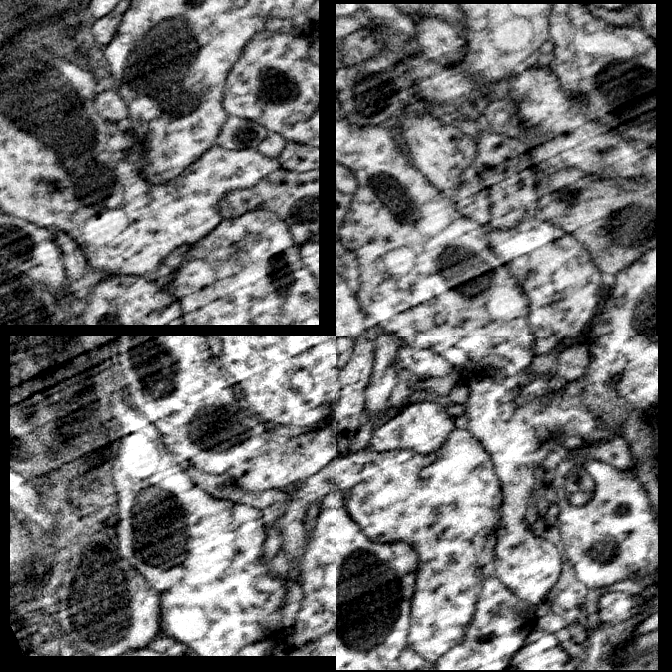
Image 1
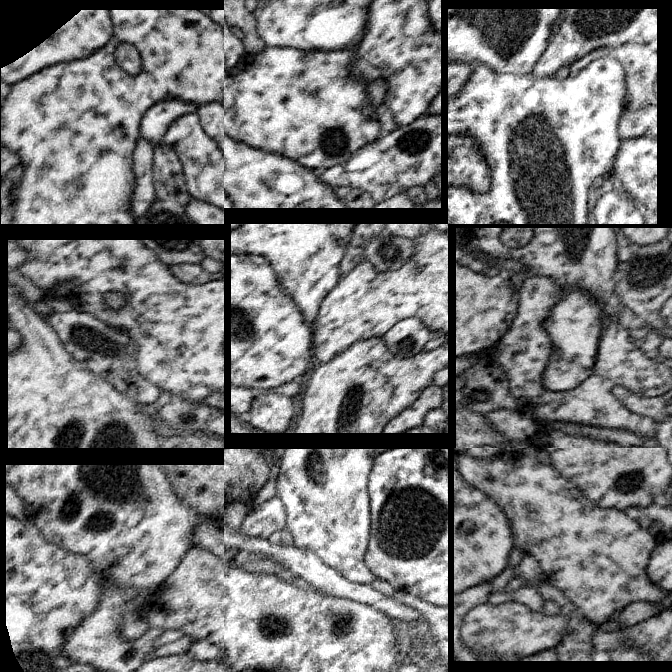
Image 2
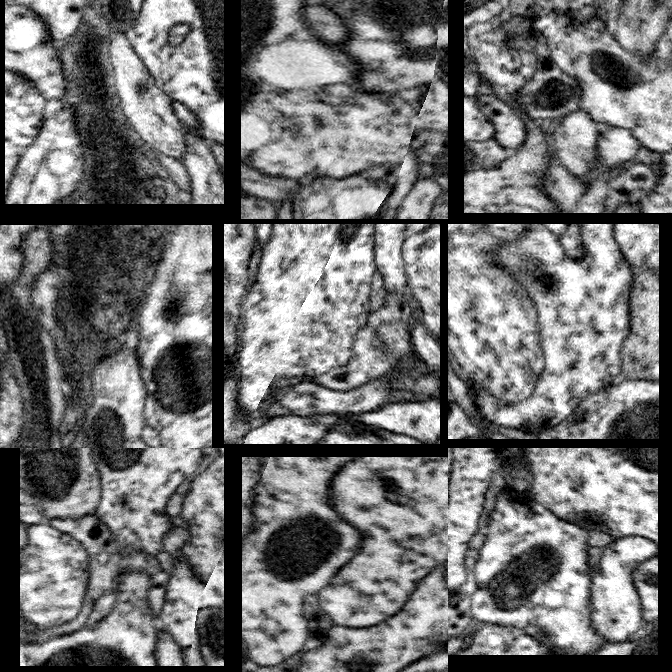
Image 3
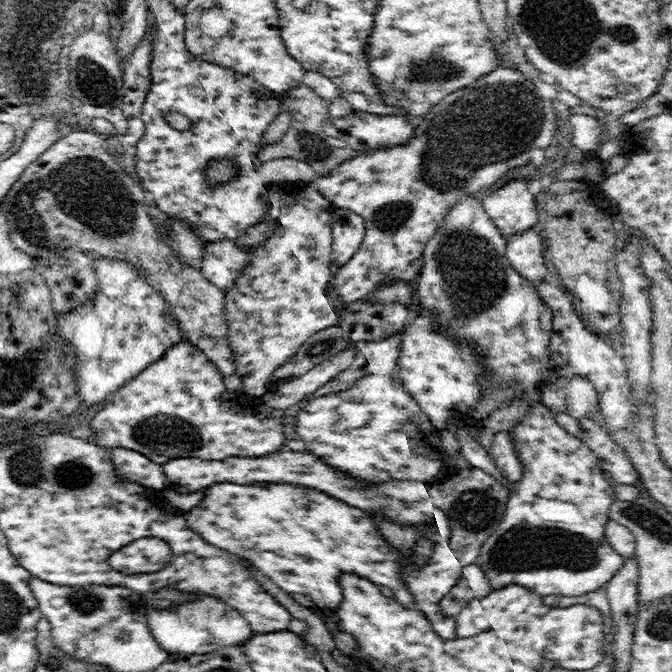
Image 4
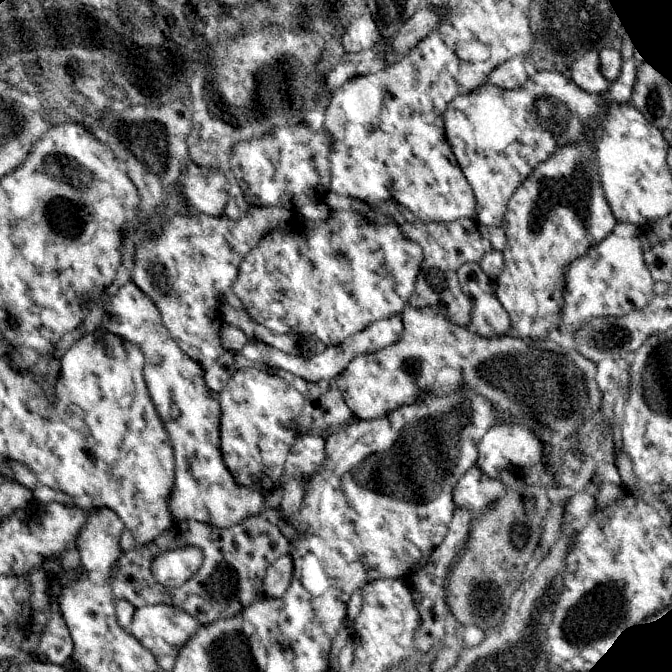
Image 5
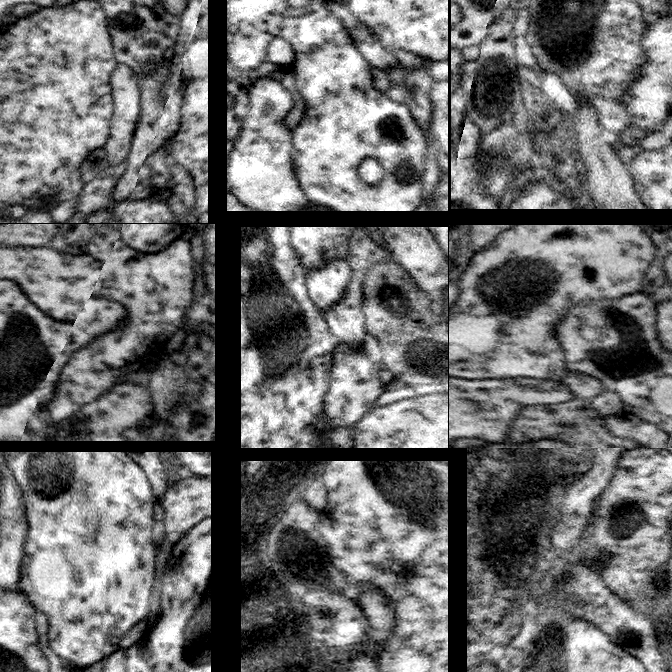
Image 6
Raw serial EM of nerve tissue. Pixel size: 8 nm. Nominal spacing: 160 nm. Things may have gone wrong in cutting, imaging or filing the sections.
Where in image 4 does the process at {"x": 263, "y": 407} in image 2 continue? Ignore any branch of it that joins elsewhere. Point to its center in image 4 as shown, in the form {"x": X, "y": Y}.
{"x": 513, "y": 210}

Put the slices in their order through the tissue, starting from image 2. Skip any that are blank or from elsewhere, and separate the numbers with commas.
2, 4, 5, 6, 1, 3

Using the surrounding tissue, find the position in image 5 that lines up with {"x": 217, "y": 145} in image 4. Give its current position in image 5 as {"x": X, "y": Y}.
{"x": 401, "y": 153}

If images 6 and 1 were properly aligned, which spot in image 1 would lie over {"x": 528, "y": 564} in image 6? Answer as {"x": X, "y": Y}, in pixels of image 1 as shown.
{"x": 96, "y": 451}

